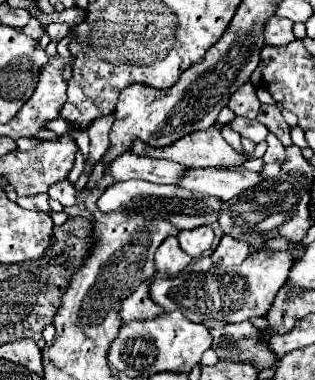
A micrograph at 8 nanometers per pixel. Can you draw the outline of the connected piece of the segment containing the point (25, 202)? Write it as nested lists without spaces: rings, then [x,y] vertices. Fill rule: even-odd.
[[[35,194],[35,196],[27,196],[27,198],[17,198],[17,202],[19,202],[23,208],[49,212],[49,196],[47,196],[47,194]]]

